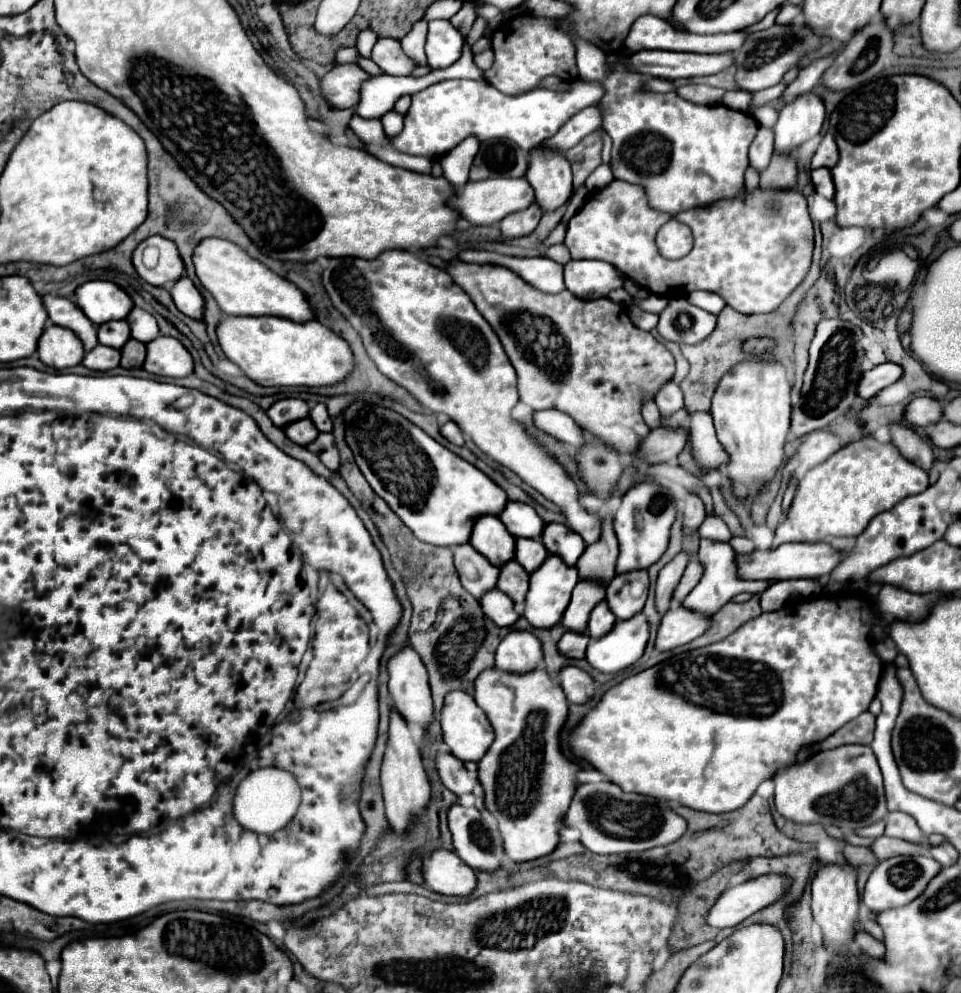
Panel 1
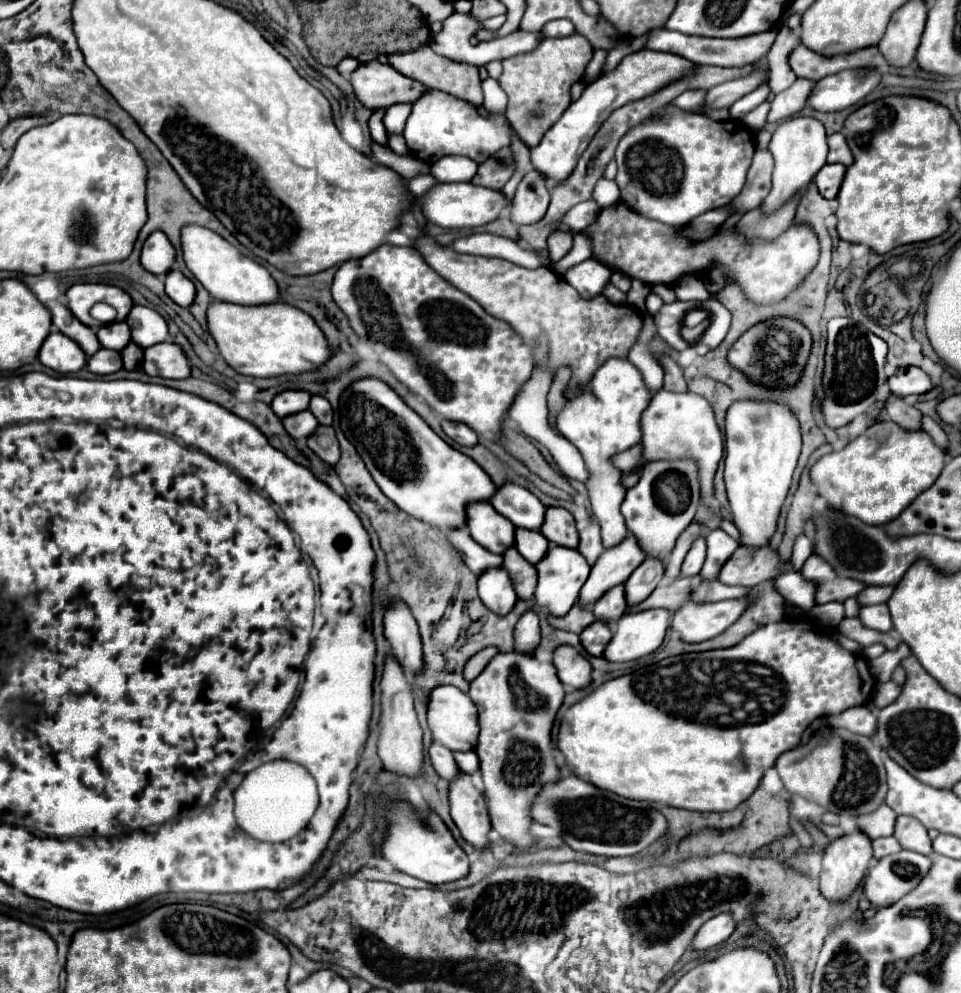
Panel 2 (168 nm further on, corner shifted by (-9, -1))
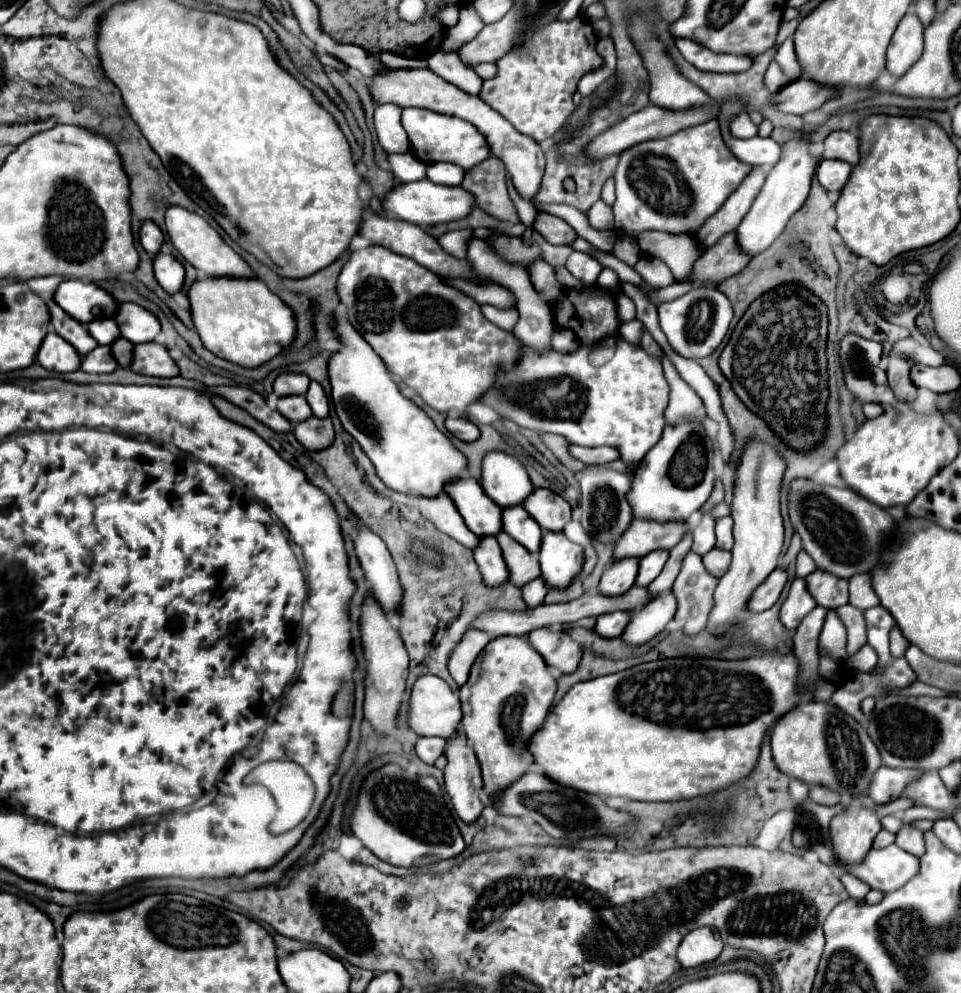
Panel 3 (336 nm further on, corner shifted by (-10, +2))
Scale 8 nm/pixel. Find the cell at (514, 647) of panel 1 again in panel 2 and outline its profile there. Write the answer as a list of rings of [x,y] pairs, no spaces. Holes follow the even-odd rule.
[[[535,609],[527,611],[515,625],[513,631],[513,639],[515,639],[515,651],[525,653],[525,655],[533,655],[533,651],[539,647],[541,643],[541,629],[539,629],[539,619]]]

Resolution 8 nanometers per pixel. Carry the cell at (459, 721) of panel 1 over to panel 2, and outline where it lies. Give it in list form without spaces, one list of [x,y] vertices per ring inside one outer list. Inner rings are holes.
[[[453,685],[437,687],[431,693],[429,699],[429,711],[427,711],[427,721],[433,733],[433,739],[441,745],[445,745],[451,751],[473,751],[479,741],[479,719],[477,719],[477,707],[469,699],[467,693]]]

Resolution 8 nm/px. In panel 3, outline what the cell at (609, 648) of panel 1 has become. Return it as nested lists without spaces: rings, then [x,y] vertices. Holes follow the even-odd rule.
[[[672,592],[658,594],[654,600],[650,600],[650,604],[632,614],[632,620],[626,626],[622,638],[628,644],[644,644],[664,630],[664,626],[674,618],[674,612],[676,612],[674,594]]]

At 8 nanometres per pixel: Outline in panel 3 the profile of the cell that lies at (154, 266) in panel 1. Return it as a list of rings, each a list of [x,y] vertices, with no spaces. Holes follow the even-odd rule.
[[[152,220],[142,222],[142,228],[140,228],[140,244],[144,246],[144,250],[146,250],[146,252],[156,254],[156,252],[160,250],[162,240],[164,240],[164,236],[162,236],[160,228],[158,228]]]

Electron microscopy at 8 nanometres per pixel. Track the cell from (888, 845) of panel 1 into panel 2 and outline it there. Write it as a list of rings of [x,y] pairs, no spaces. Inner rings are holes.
[[[881,837],[881,839],[873,841],[873,851],[875,851],[875,859],[883,859],[887,855],[899,853],[901,845],[899,845],[899,841],[895,837]]]

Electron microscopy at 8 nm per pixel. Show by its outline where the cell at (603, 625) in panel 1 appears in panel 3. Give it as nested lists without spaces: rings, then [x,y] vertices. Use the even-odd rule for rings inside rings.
[[[624,558],[624,560],[614,560],[602,580],[600,580],[600,592],[604,596],[618,596],[634,586],[636,574],[638,574],[638,562],[640,558]]]

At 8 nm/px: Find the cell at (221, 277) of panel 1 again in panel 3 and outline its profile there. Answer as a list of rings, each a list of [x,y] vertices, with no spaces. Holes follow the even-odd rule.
[[[170,206],[164,214],[166,232],[176,250],[198,270],[200,276],[254,276],[250,266],[222,240],[222,236],[198,214],[182,206]]]

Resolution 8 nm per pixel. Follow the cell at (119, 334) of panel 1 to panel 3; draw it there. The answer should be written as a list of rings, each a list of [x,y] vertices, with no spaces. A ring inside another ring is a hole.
[[[96,318],[90,324],[86,324],[86,328],[98,344],[112,344],[120,336],[118,326],[112,318]]]

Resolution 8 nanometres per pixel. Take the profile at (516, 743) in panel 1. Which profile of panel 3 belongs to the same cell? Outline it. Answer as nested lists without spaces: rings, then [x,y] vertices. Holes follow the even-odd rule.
[[[498,636],[474,660],[470,678],[460,688],[462,730],[482,766],[484,792],[488,796],[498,796],[506,784],[518,780],[534,764],[526,744],[542,726],[554,694],[556,678],[526,636]]]

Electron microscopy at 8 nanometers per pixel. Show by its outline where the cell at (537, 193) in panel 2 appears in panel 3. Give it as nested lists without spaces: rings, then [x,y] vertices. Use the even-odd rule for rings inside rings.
[[[394,70],[388,74],[380,74],[374,78],[370,92],[378,104],[390,102],[390,104],[398,104],[400,108],[406,108],[406,106],[426,108],[426,110],[434,110],[438,114],[456,116],[460,120],[470,122],[486,138],[490,154],[504,162],[518,194],[534,196],[534,192],[538,192],[538,184],[542,182],[542,168],[544,168],[544,152],[540,150],[538,142],[516,132],[516,128],[510,122],[506,122],[496,110],[492,110],[478,96],[470,96],[470,94],[462,92],[454,84],[436,76],[432,70]]]

